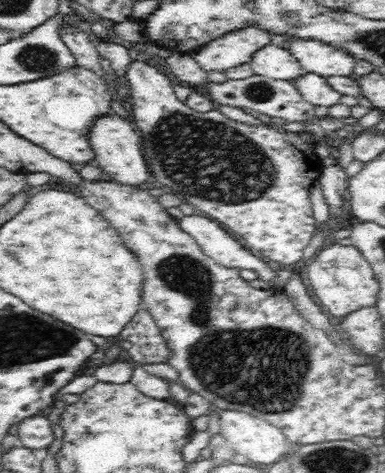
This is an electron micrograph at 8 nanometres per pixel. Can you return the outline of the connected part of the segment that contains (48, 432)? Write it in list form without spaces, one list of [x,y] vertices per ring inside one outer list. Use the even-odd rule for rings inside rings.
[[[43,412],[22,419],[17,426],[18,443],[24,447],[30,447],[40,453],[42,448],[53,442],[52,425]]]

